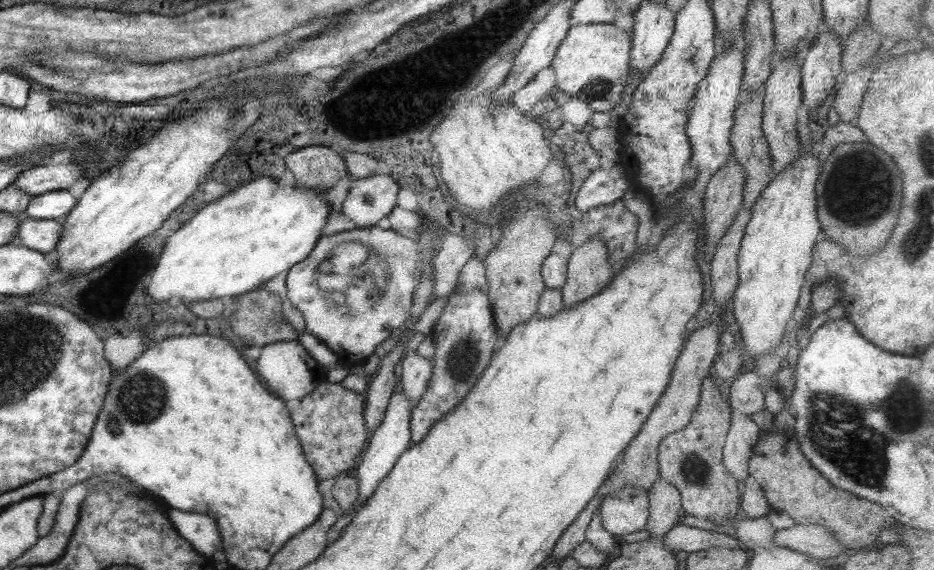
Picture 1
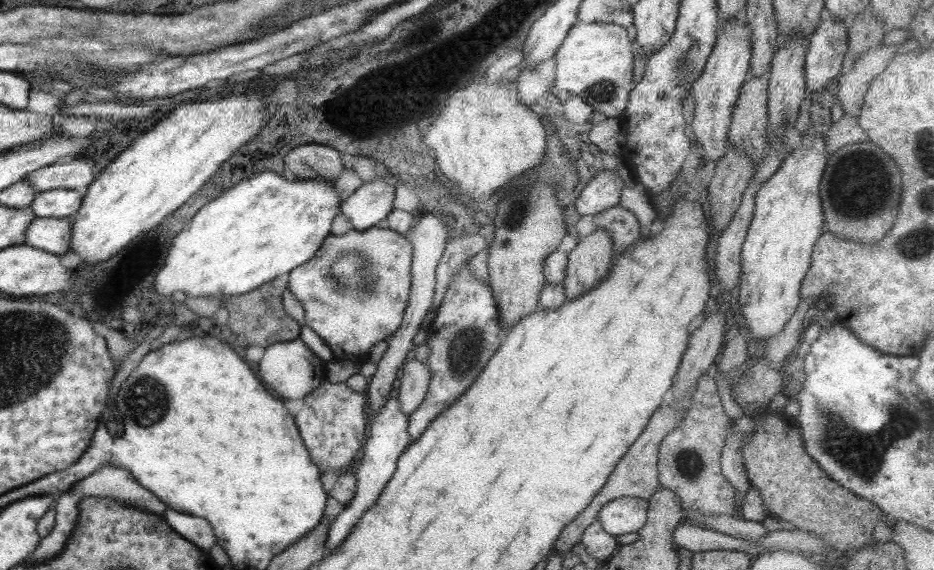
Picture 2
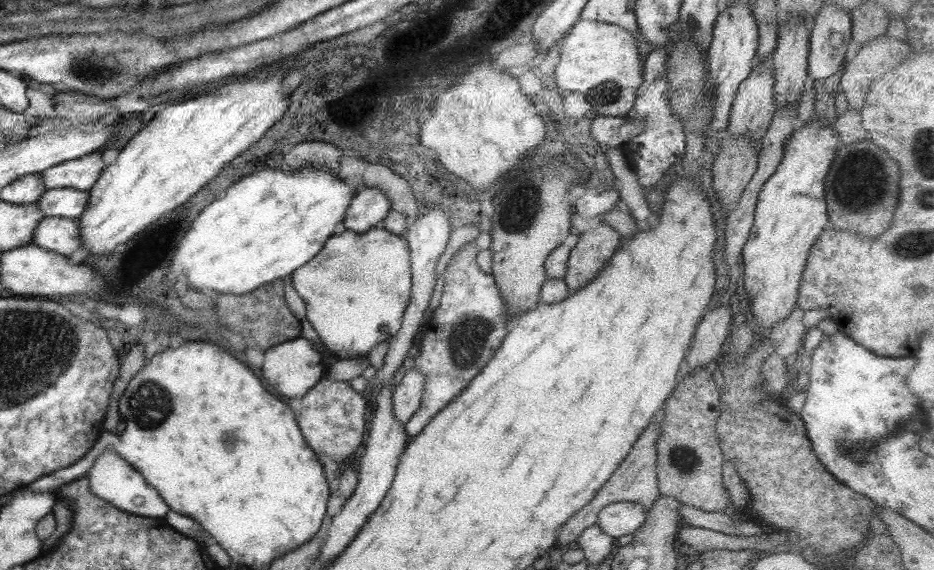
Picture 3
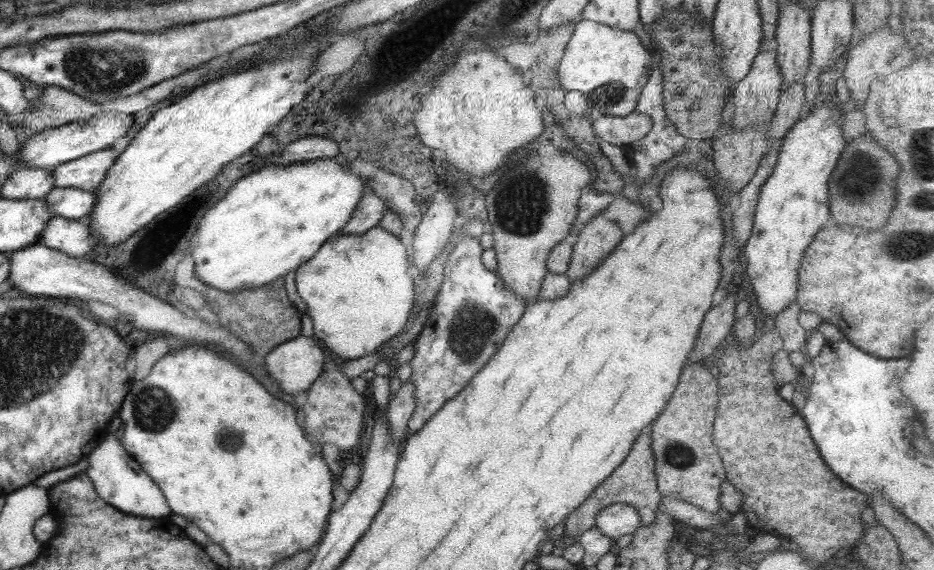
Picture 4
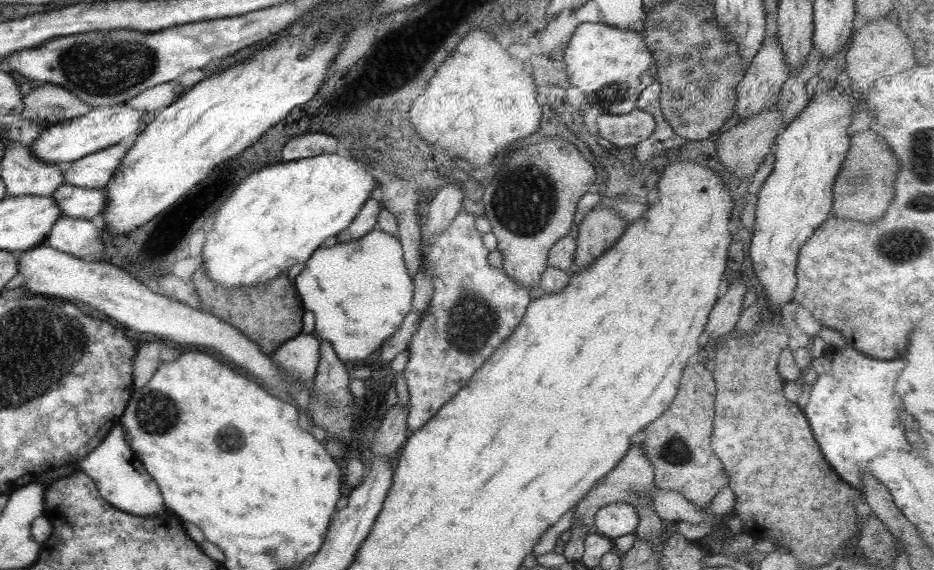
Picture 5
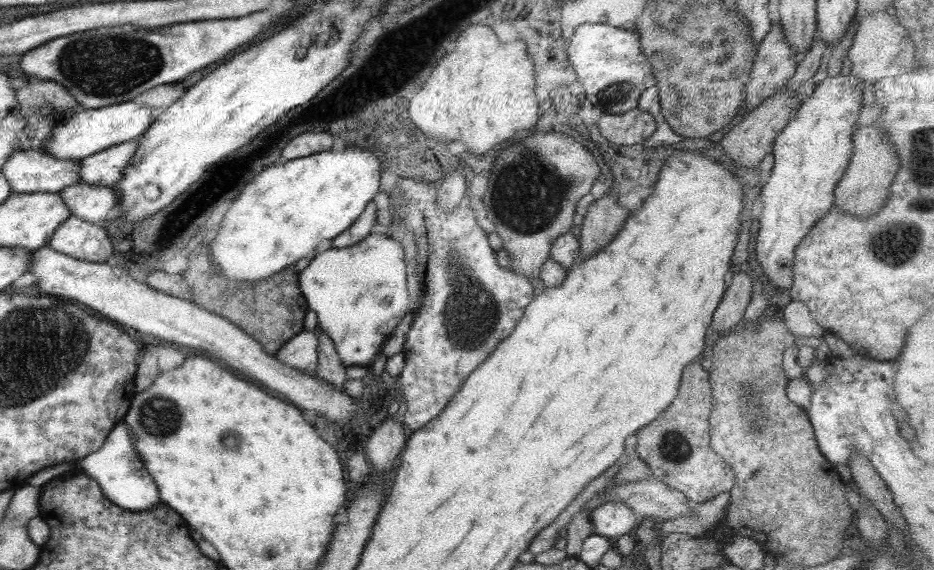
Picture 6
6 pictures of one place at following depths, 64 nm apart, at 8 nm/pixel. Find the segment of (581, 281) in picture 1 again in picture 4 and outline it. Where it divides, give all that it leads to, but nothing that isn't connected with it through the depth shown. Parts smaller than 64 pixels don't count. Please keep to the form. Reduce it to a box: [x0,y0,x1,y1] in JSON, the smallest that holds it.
[564,214,623,284]

